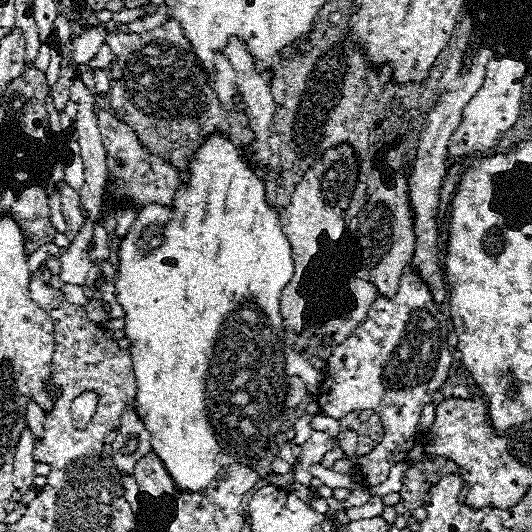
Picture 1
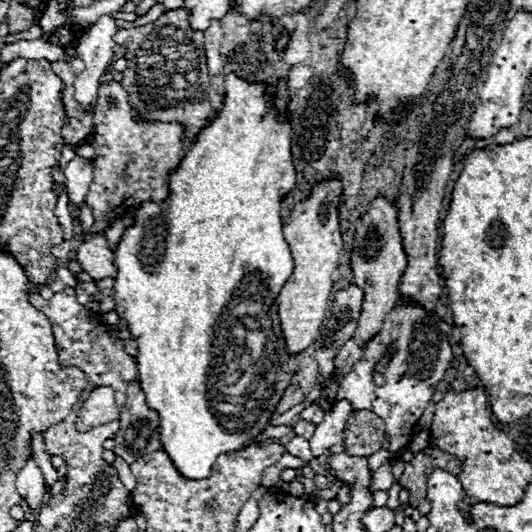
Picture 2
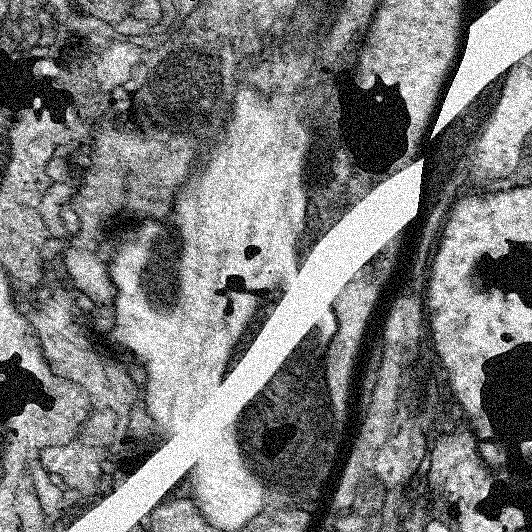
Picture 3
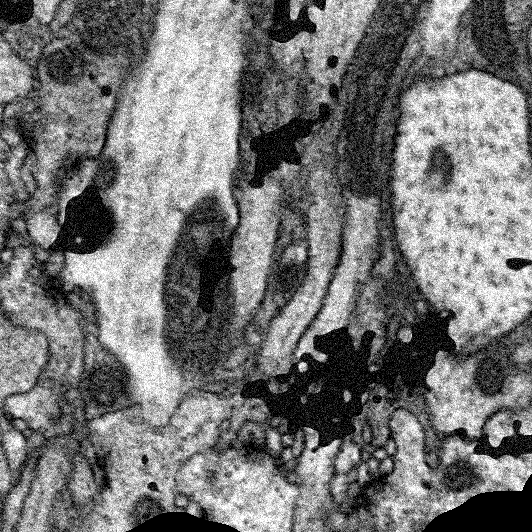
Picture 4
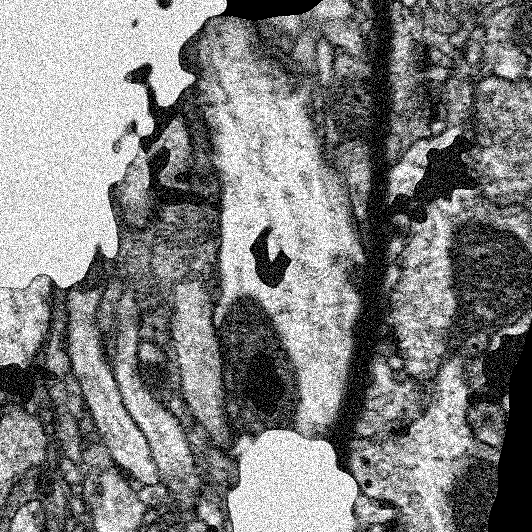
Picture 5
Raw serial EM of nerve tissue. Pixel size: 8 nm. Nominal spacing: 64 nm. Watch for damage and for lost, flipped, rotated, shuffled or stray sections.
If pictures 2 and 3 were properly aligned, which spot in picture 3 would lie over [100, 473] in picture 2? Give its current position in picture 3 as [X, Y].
[99, 495]

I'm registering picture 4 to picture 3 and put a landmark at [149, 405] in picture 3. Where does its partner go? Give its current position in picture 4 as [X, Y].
[98, 337]

